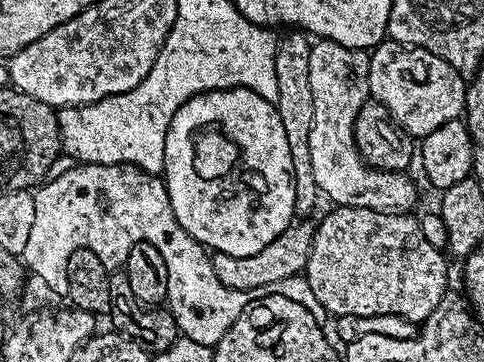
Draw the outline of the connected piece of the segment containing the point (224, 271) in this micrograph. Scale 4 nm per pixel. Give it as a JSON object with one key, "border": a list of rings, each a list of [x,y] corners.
{"border":[[[301,219],[301,222],[299,221],[288,225],[276,239],[267,243],[267,247],[263,247],[263,251],[255,251],[255,255],[240,257],[226,253],[213,253],[211,257],[213,270],[215,275],[219,275],[219,283],[223,283],[223,287],[228,289],[244,289],[246,291],[261,289],[257,291],[265,291],[270,287],[280,286],[277,285],[280,281],[281,284],[288,283],[293,277],[304,274],[313,246],[314,226],[305,222],[308,220]]]}

